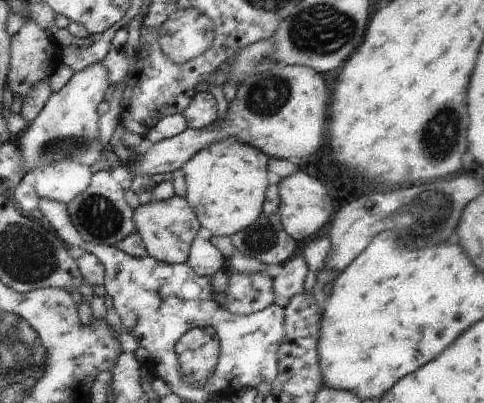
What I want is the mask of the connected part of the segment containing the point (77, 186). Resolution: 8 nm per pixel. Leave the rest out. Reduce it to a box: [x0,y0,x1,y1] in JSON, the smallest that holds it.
[30,159,93,204]

